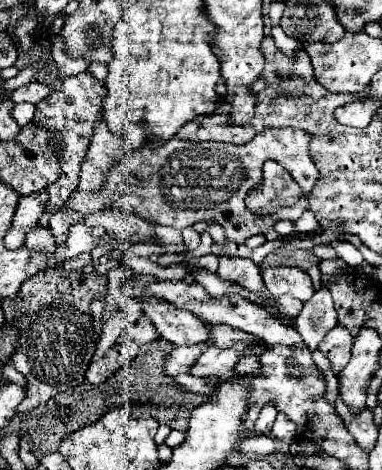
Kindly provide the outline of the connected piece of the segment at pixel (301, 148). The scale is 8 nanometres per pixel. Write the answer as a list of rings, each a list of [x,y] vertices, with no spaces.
[[[267,128],[263,132],[259,132],[251,142],[247,144],[227,144],[227,142],[193,142],[193,140],[181,140],[177,136],[173,136],[169,142],[157,142],[155,144],[143,144],[137,152],[133,152],[129,158],[125,158],[123,162],[119,162],[117,166],[111,168],[109,178],[103,186],[101,192],[97,194],[87,194],[87,192],[73,192],[67,198],[65,210],[71,212],[81,212],[81,214],[91,214],[97,210],[121,210],[127,214],[135,214],[143,220],[149,220],[153,224],[161,224],[161,226],[171,226],[171,228],[179,228],[183,230],[185,226],[193,226],[195,222],[217,222],[223,226],[225,236],[237,244],[243,244],[249,236],[259,234],[259,228],[263,230],[263,226],[267,228],[269,224],[277,222],[277,220],[289,220],[295,222],[305,210],[307,210],[307,196],[301,196],[299,202],[295,202],[293,206],[285,206],[279,208],[273,214],[267,214],[265,218],[251,212],[245,206],[245,196],[251,188],[257,188],[262,179],[262,167],[267,160],[275,160],[279,162],[285,170],[289,170],[289,174],[293,178],[297,178],[297,184],[309,192],[315,182],[317,182],[317,168],[313,164],[313,160],[309,158],[309,142],[311,136],[303,130],[297,128]]]

